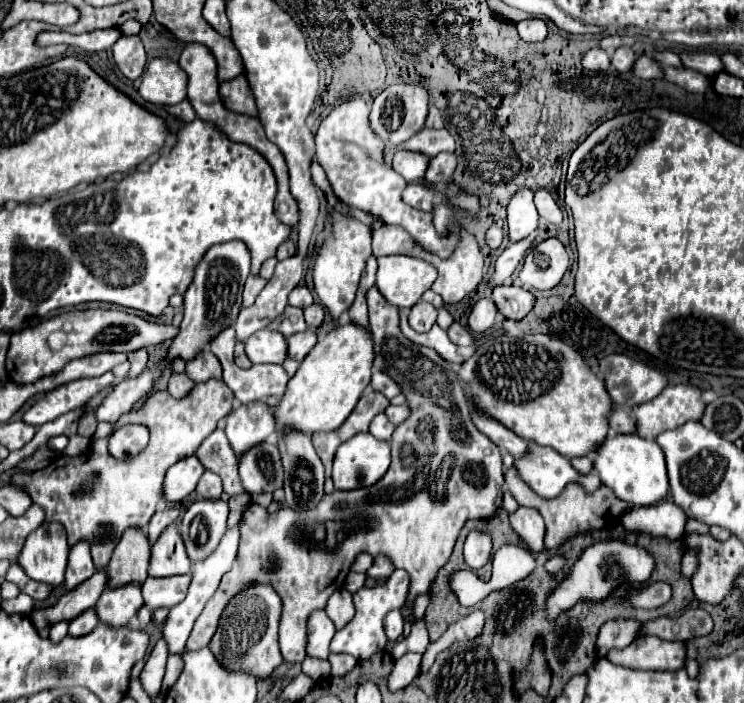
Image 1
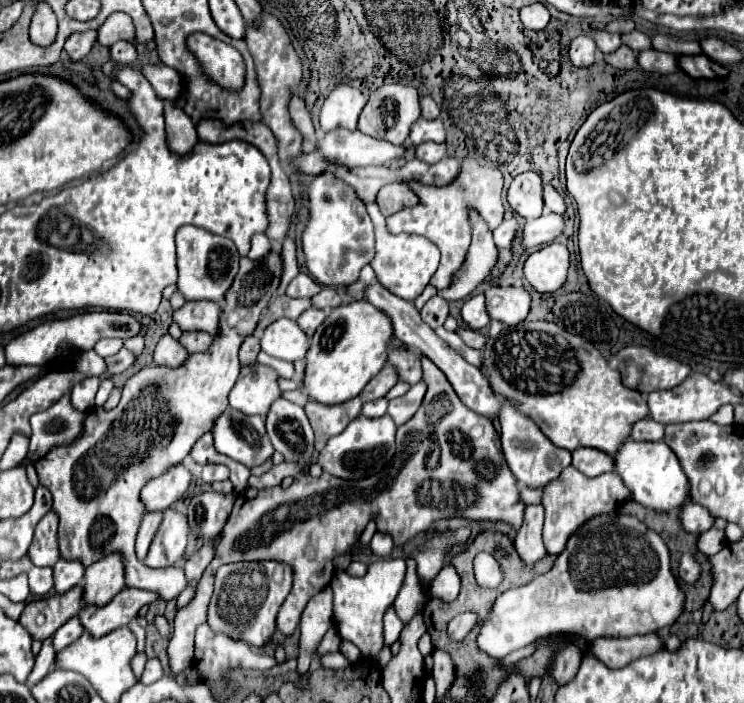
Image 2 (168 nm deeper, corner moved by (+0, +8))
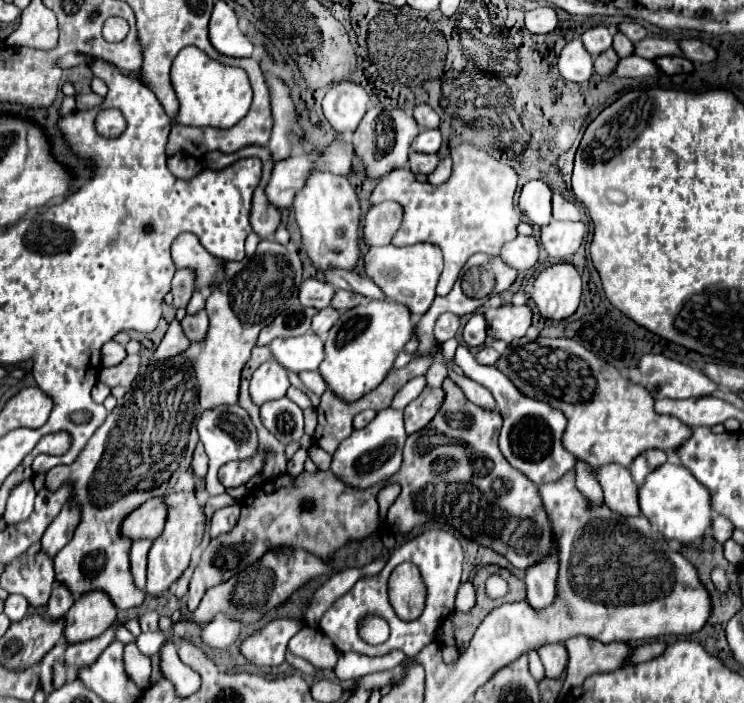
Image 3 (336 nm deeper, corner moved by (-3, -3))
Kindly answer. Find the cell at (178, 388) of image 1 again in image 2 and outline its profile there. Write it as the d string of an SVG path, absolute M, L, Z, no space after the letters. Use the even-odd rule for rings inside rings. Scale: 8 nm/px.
M165 334L157 348L155 348L155 364L157 366L167 366L167 368L179 368L185 364L187 352L185 348L181 348L181 344L177 340L173 340L169 334Z

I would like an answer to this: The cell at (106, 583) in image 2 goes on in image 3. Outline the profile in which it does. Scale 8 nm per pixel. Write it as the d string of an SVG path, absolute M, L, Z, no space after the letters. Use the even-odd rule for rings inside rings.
M92 591L92 595L78 599L64 615L64 641L72 645L100 637L116 623L116 615L118 611L112 607L112 603L108 603L108 595Z

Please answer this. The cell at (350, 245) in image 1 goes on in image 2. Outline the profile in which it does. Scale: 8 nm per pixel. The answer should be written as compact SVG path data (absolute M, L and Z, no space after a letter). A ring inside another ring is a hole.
M331 172L313 178L307 188L309 196L309 224L303 232L303 252L309 274L325 288L339 288L357 282L359 272L375 256L373 222L365 204L357 198L353 188L337 180Z

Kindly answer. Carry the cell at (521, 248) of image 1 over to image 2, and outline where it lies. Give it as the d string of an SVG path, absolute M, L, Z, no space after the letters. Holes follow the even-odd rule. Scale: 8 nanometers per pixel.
M543 214L537 220L529 220L523 228L521 242L525 248L539 248L551 244L555 236L563 230L563 216L559 214Z

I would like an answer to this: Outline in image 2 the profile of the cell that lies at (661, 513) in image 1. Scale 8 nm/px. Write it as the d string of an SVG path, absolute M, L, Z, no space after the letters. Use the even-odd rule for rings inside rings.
M693 502L683 504L677 512L677 518L679 518L681 526L693 534L707 532L713 524L713 516L709 516L709 512L705 508L701 508L699 504L693 504Z

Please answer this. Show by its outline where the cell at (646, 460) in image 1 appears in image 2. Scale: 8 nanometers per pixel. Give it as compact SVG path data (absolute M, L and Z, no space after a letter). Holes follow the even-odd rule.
M631 438L625 440L615 454L615 472L629 488L631 498L645 508L669 512L681 508L681 504L685 504L689 498L687 476L681 472L677 456L665 442L635 442Z

